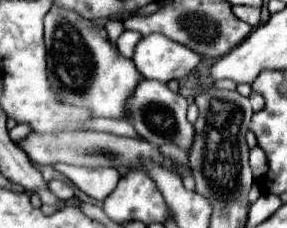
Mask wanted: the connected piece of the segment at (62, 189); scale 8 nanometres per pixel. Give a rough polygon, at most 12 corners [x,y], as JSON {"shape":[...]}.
{"shape":[[49,181],[57,199],[71,199],[73,189],[65,181]]}

